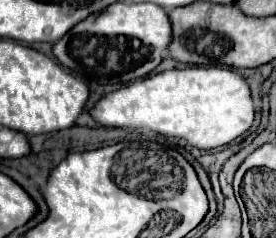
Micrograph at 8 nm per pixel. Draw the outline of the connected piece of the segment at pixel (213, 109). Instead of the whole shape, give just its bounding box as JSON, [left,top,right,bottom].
[91,68,253,148]

